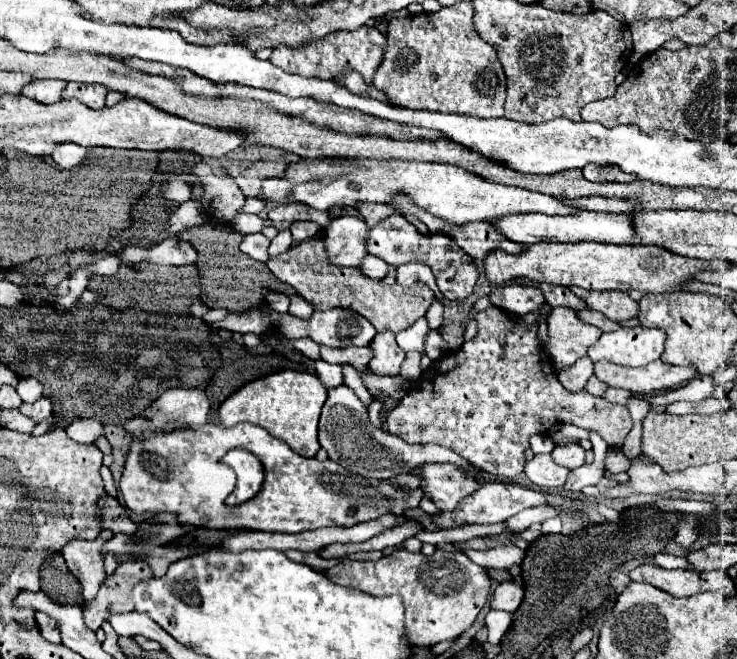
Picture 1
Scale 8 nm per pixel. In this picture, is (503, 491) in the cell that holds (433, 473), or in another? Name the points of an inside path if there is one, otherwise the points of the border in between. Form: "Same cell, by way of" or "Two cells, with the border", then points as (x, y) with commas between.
Two cells, with the border (438, 511), (446, 510), (450, 512), (456, 510), (463, 498), (475, 493), (475, 490), (479, 489), (480, 483)

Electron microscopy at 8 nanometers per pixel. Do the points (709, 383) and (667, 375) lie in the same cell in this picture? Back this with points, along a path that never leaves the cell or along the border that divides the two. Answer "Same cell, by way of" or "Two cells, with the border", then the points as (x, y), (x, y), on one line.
Two cells, with the border (645, 397), (681, 387), (698, 375)

